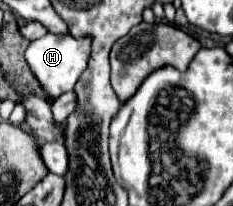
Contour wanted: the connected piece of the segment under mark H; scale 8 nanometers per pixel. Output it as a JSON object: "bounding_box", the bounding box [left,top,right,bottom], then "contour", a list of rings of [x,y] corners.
{"bounding_box":[27,34,89,100],"contour":[[[45,34],[37,40],[33,40],[27,48],[27,64],[31,66],[31,72],[39,80],[45,96],[49,100],[59,98],[65,92],[71,92],[79,76],[83,74],[87,60],[89,60],[89,38],[73,38],[73,36],[57,36],[57,34]]]}

